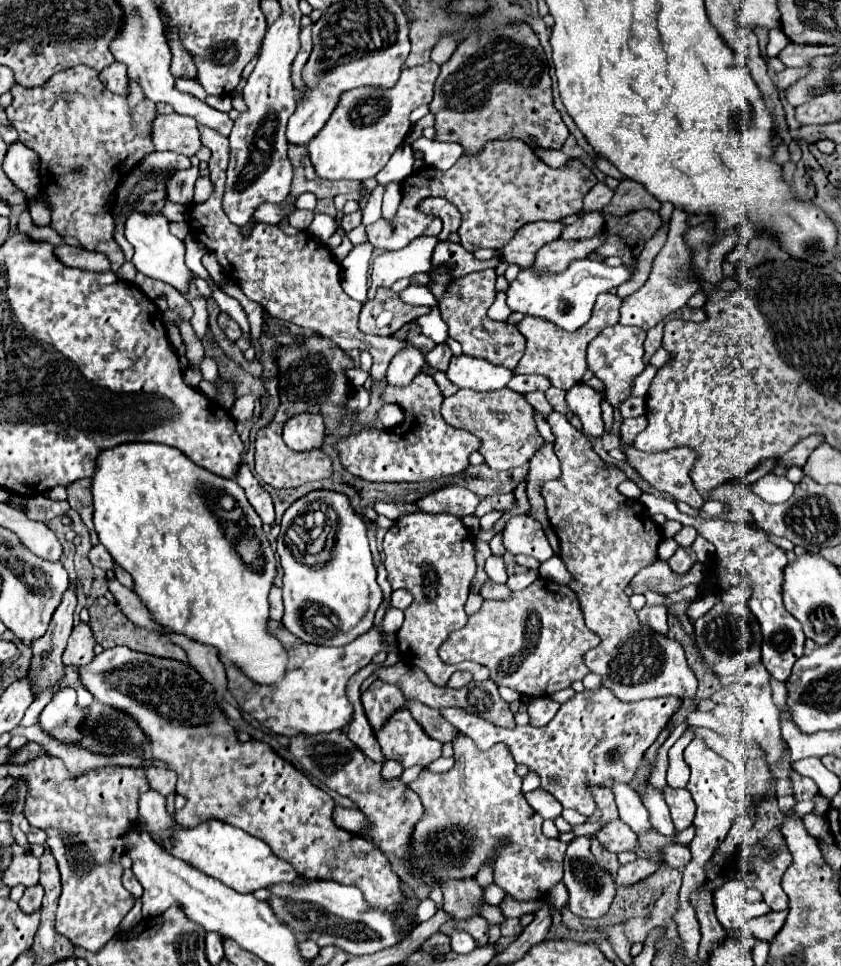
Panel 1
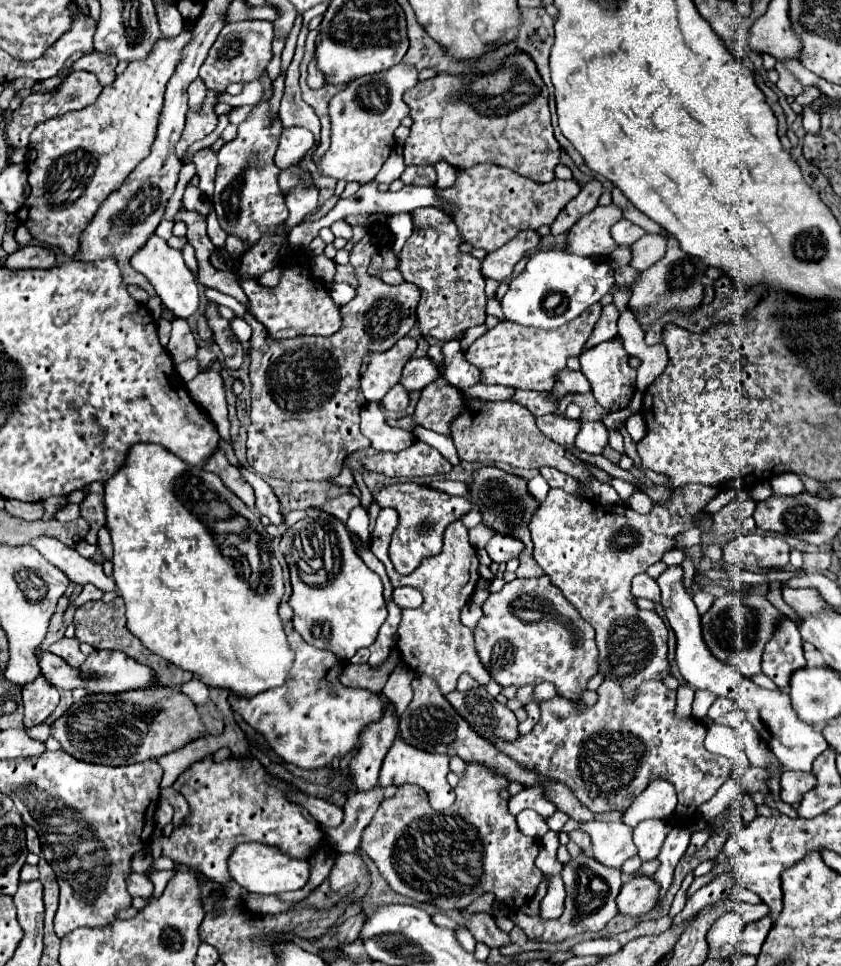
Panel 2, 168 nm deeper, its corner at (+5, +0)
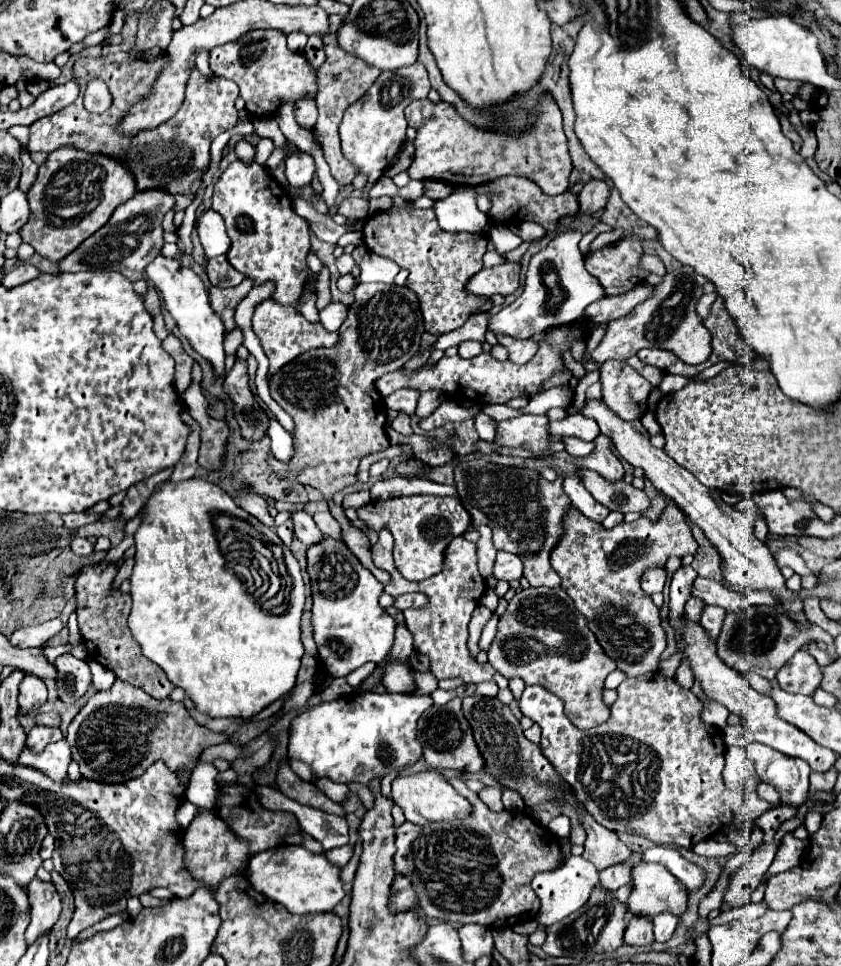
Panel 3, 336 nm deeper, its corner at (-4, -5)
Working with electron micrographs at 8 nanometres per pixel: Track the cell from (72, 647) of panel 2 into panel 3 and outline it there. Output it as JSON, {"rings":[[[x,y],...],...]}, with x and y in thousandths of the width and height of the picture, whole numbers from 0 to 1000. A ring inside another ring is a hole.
{"rings":[[[76,676],[67,682],[64,686],[69,701],[67,701],[67,711],[69,711],[69,722],[74,728],[90,728],[107,711],[109,699],[107,690],[98,682],[88,682],[86,678]]]}

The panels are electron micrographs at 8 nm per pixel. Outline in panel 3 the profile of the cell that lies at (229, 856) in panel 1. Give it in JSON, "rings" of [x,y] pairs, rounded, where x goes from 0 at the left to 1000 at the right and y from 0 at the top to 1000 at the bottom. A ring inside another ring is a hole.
{"rings":[[[333,875],[304,883],[295,895],[295,910],[304,922],[338,937],[345,945],[388,945],[395,943],[411,927],[404,910],[404,898],[392,893],[385,883],[371,883],[357,875]]]}

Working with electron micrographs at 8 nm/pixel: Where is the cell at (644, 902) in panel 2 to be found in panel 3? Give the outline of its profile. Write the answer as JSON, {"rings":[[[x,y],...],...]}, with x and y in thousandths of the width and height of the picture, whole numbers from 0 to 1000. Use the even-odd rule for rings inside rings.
{"rings":[[[754,949],[754,951],[747,955],[744,968],[742,968],[742,976],[744,976],[744,978],[756,978],[756,980],[775,978],[775,976],[778,976],[778,968],[775,968],[775,951]]]}

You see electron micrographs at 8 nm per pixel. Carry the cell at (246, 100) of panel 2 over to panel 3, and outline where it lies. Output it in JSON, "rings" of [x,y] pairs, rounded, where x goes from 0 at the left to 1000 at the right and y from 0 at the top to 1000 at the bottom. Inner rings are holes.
{"rings":[[[345,34],[341,37],[341,47],[342,50],[357,54],[359,50],[361,51],[364,45],[366,42],[366,37],[361,34]]]}

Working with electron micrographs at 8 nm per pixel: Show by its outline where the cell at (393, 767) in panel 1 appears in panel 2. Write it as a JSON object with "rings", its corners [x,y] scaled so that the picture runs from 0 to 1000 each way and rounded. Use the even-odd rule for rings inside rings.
{"rings":[[[446,814],[446,818],[436,818],[436,822],[415,824],[408,836],[408,851],[401,857],[384,857],[391,872],[403,882],[422,882],[429,872],[432,857],[441,851],[446,839],[455,830],[458,816]]]}

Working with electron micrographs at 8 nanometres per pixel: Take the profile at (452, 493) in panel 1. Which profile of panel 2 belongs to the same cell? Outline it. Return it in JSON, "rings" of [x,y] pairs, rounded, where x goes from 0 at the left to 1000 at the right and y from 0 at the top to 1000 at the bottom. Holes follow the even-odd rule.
{"rings":[[[496,499],[458,503],[453,509],[446,511],[446,520],[453,526],[465,524],[474,530],[474,545],[472,545],[465,565],[463,565],[465,582],[467,582],[470,590],[474,590],[474,594],[486,594],[498,586],[498,582],[503,578],[522,573],[522,569],[527,565],[527,549],[539,538],[546,538],[551,532],[555,532],[560,528],[560,520],[555,516],[534,513],[534,511],[527,511],[524,507],[510,505],[510,503],[503,503]]]}

